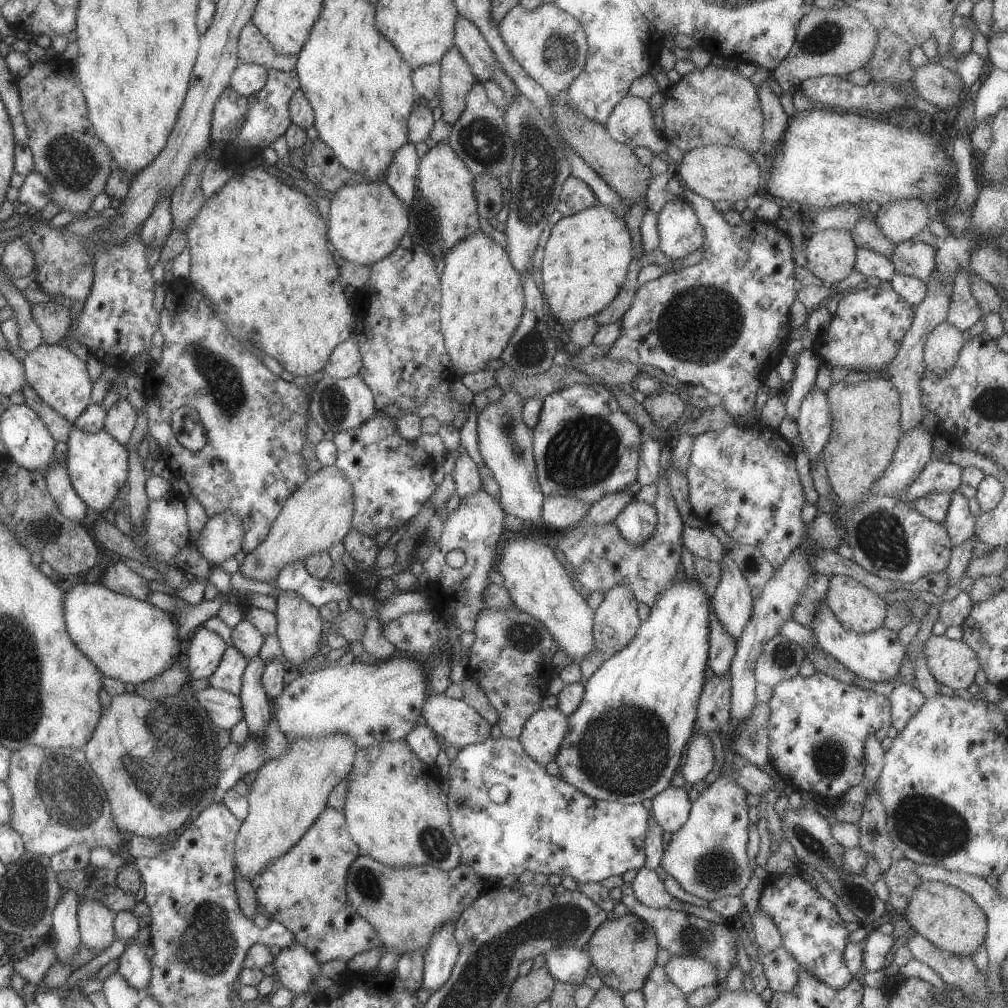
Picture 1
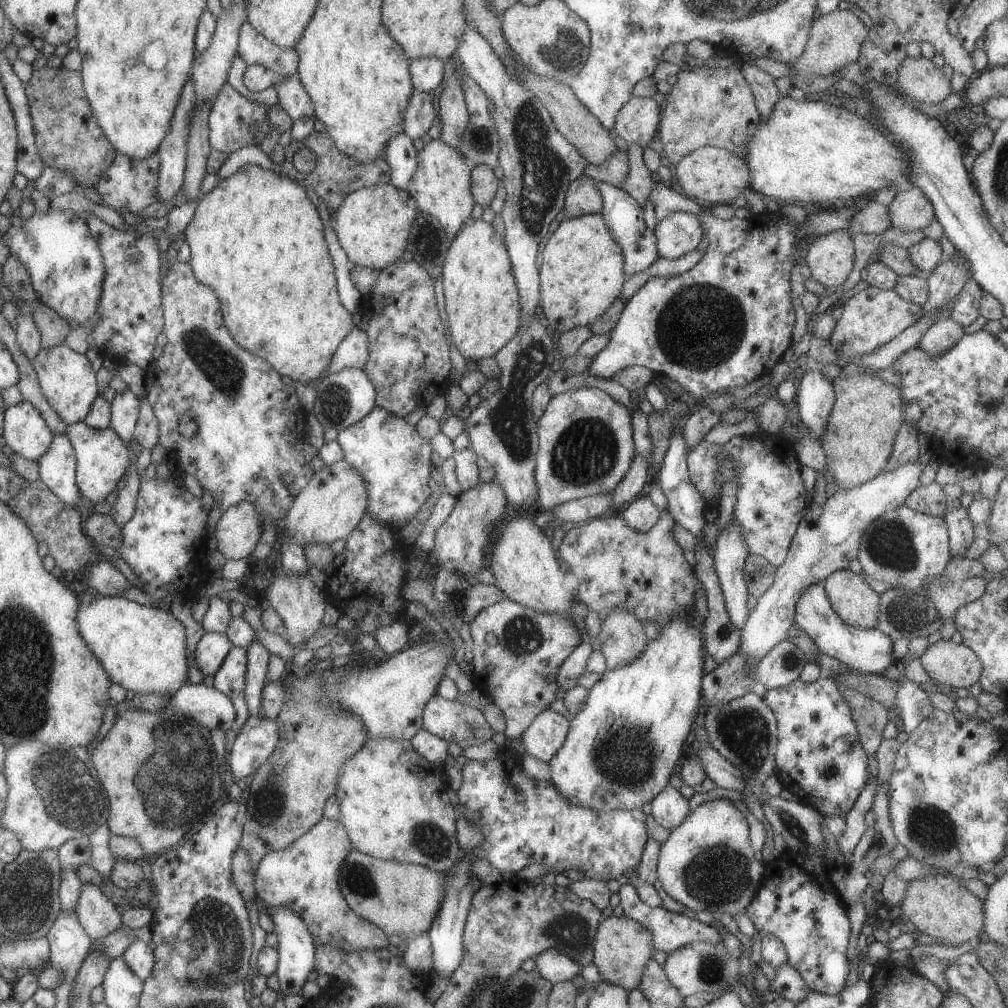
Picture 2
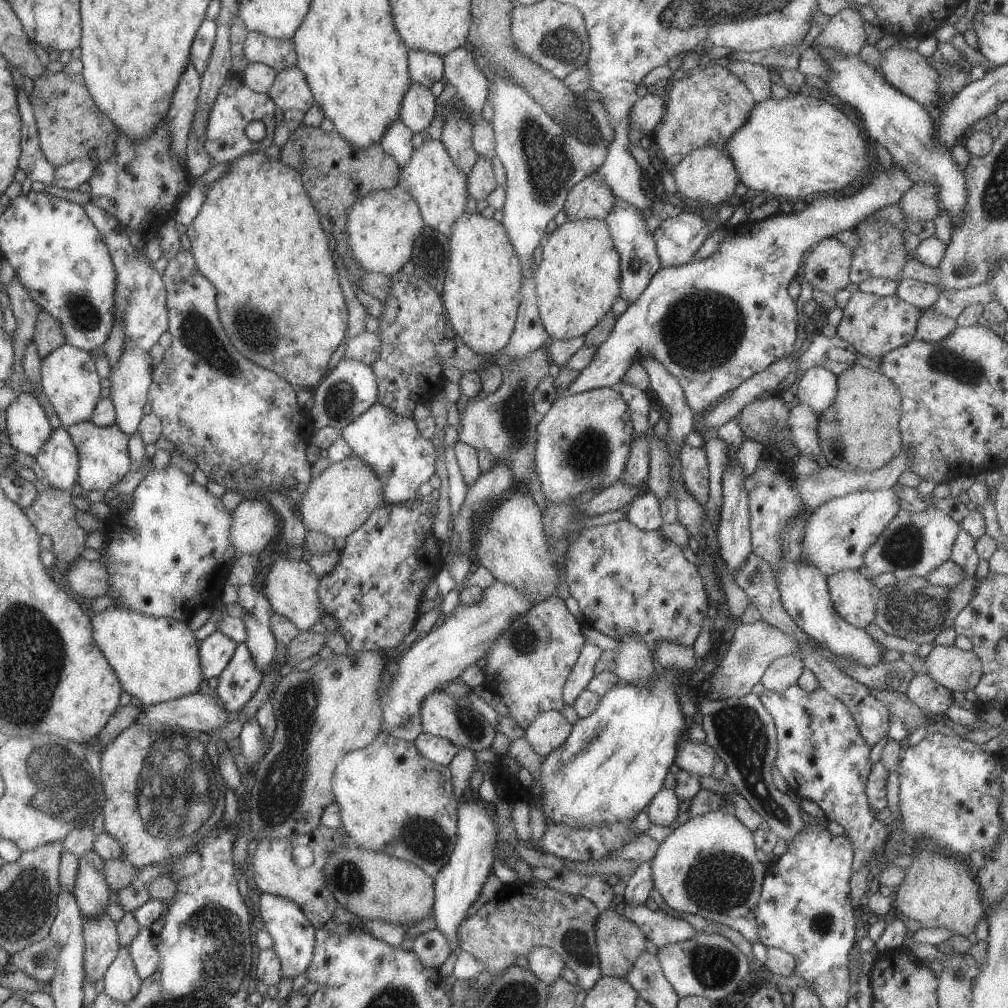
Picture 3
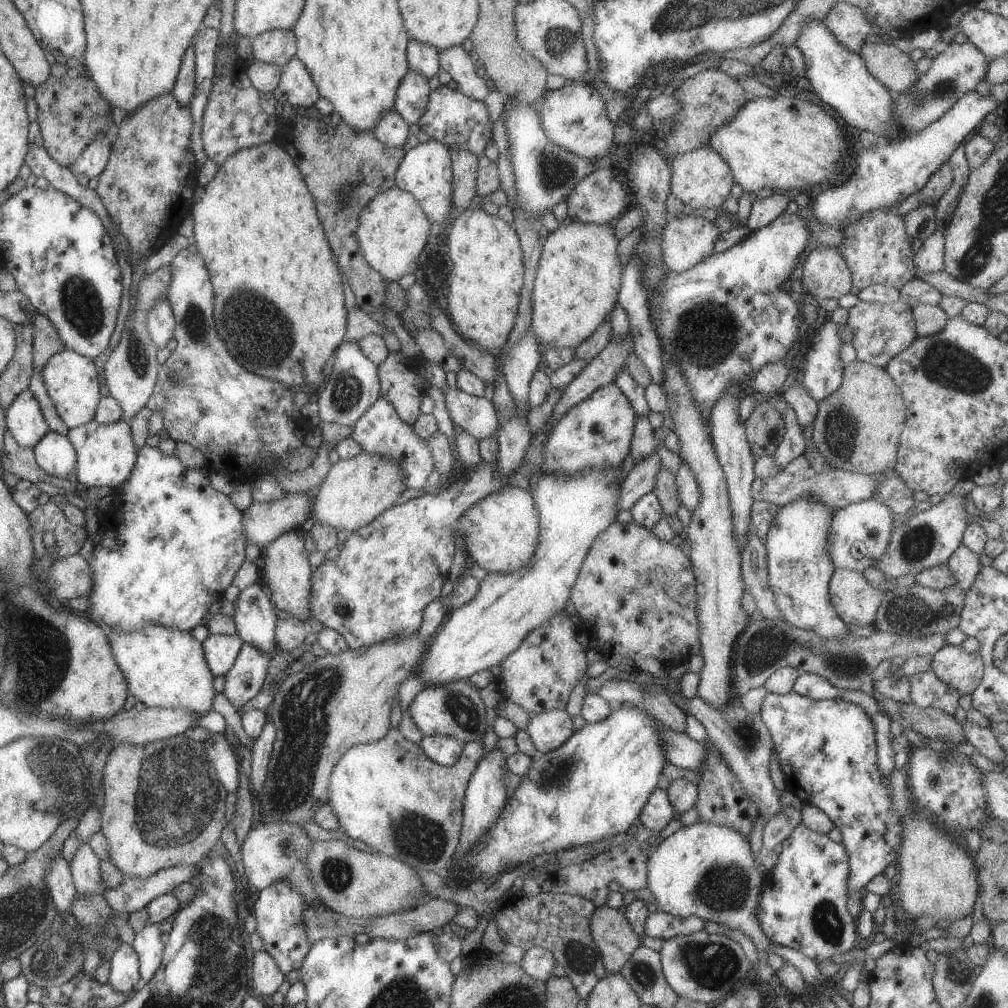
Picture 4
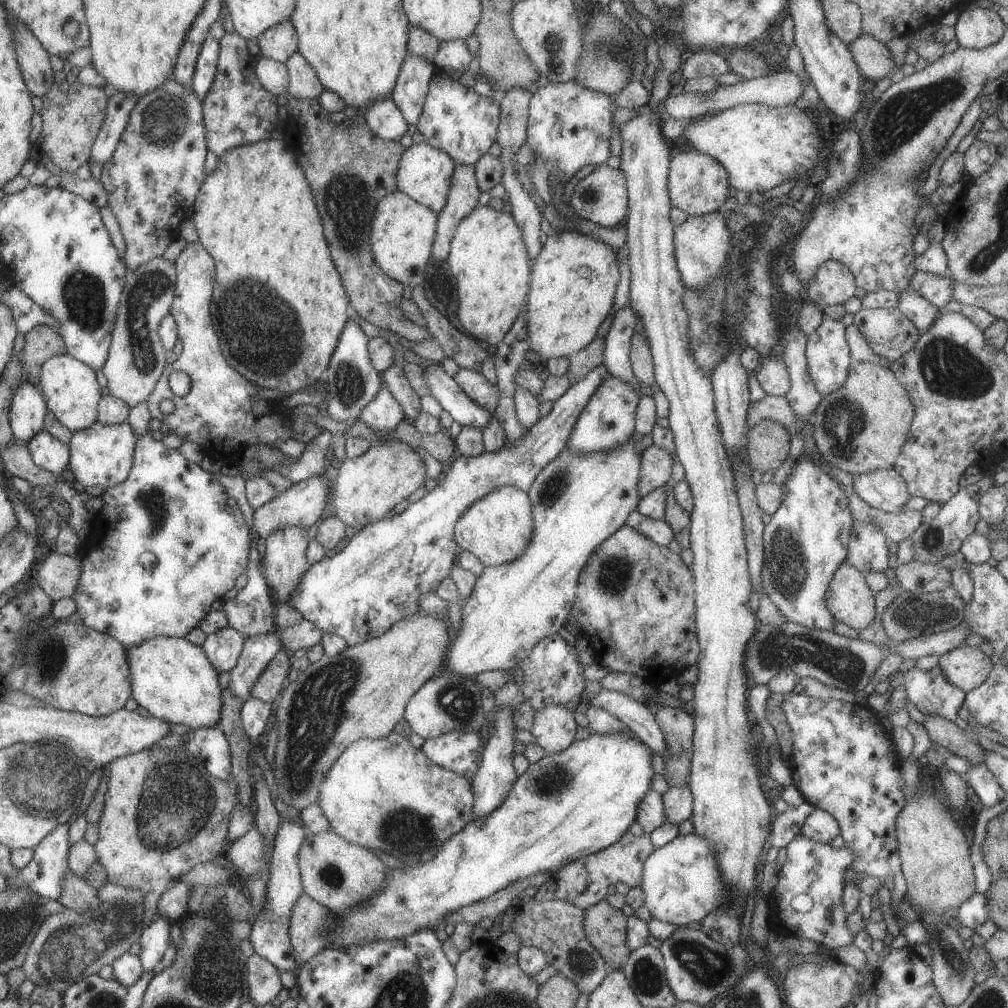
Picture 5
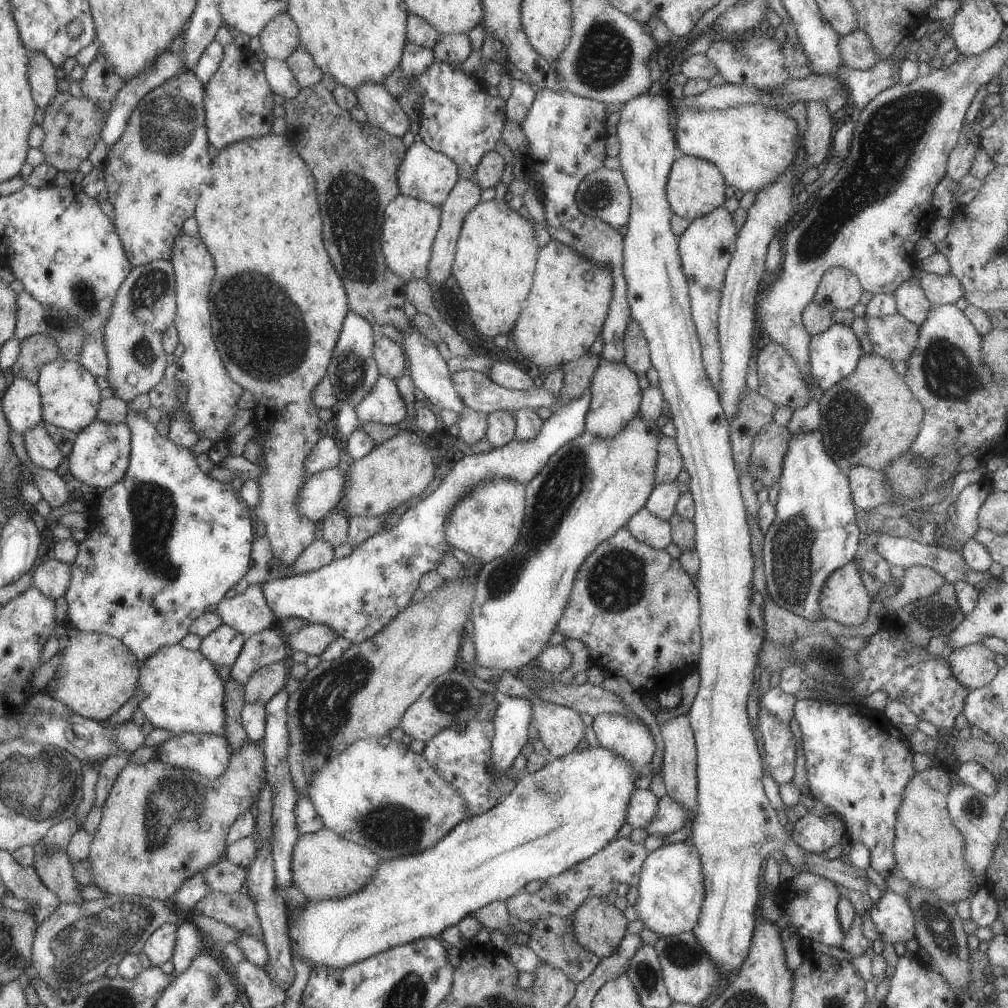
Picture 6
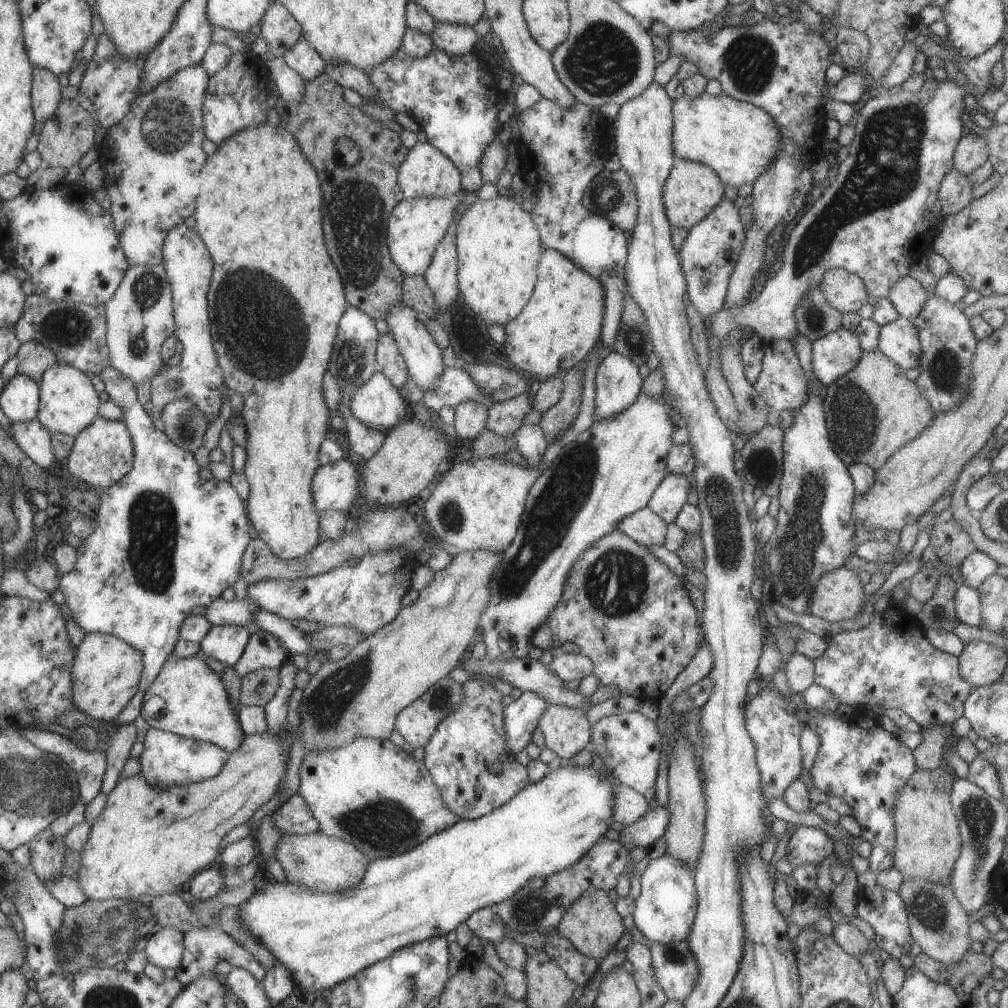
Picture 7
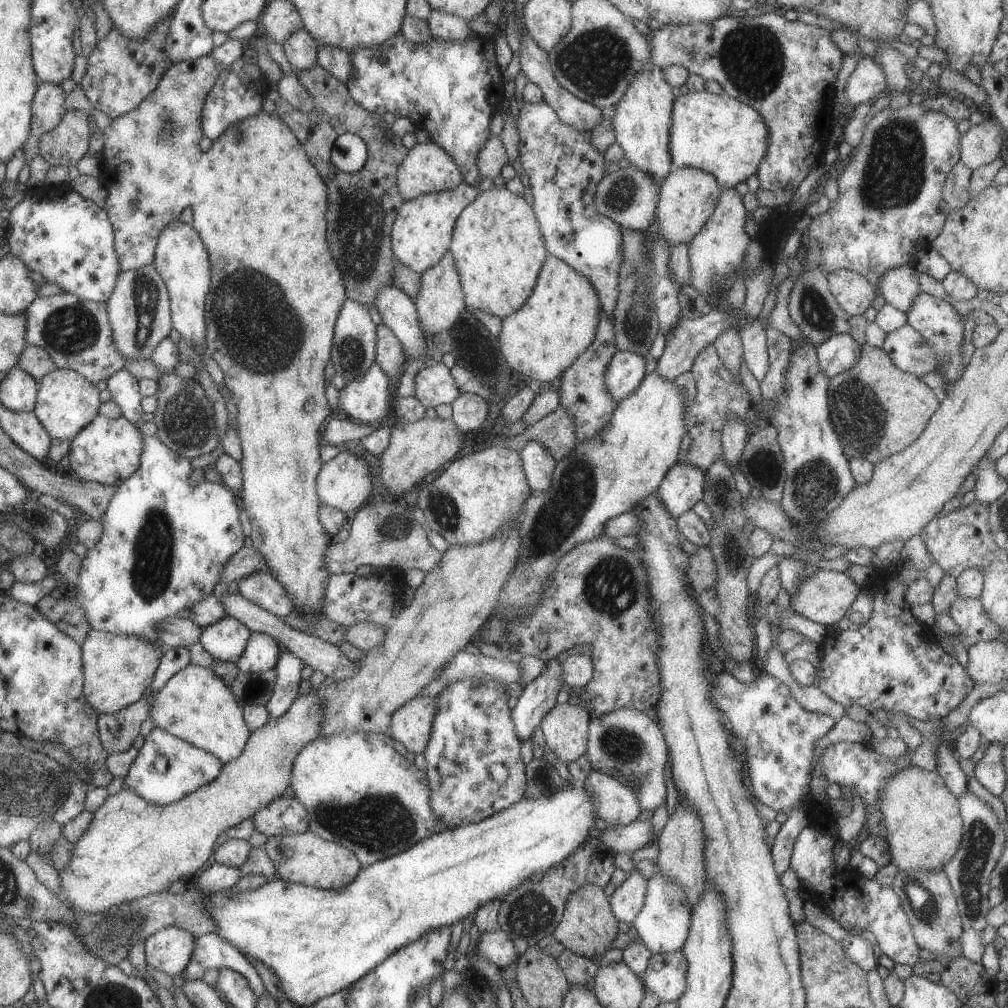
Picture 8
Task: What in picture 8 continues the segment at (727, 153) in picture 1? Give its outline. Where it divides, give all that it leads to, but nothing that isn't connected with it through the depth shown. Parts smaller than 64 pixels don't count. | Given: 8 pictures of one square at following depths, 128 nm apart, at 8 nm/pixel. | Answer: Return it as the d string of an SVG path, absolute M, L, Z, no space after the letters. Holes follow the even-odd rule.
M693 167L674 168L660 184L654 214L656 232L670 247L681 243L688 245L709 220L721 191L712 174Z

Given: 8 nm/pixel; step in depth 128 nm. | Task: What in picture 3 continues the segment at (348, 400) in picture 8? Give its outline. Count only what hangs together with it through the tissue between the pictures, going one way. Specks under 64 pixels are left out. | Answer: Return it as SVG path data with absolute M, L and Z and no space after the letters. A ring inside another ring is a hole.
M375 401L365 412L350 422L339 436L349 446L352 456L361 458L383 482L383 504L397 505L420 497L419 486L434 473L436 448L432 440L423 439L416 422L404 418Z

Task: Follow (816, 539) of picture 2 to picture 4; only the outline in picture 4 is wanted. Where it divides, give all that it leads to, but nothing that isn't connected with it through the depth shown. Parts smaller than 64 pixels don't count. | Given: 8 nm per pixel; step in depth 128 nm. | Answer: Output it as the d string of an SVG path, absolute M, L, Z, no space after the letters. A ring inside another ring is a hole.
M875 497L834 510L830 524L830 545L828 551L835 569L851 569L862 573L866 568L875 567L886 551L892 533L893 513Z

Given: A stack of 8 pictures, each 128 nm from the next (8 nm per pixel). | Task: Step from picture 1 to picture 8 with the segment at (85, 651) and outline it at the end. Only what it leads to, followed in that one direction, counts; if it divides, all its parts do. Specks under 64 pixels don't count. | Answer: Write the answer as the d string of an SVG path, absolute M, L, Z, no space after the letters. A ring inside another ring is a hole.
M189 663L171 676L153 696L148 717L155 727L211 753L222 764L241 754L251 732L242 717L242 706L239 706L228 685L210 668Z

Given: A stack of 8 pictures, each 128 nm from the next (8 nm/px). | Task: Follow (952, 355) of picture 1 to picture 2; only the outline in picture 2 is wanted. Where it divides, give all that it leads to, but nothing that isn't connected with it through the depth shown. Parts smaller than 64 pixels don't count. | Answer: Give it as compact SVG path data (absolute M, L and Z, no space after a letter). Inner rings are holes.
M943 318L937 320L921 336L918 341L918 348L929 356L939 356L945 350L949 350L959 338L962 338L963 334L963 327L957 322L953 322L950 318Z

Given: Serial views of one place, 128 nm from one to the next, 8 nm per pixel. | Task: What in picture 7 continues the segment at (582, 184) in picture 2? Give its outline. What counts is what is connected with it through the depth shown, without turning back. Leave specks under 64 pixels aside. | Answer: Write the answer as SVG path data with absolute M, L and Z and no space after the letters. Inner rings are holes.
M623 169L616 172L601 170L585 188L581 206L591 214L605 218L627 235L635 228L635 188Z

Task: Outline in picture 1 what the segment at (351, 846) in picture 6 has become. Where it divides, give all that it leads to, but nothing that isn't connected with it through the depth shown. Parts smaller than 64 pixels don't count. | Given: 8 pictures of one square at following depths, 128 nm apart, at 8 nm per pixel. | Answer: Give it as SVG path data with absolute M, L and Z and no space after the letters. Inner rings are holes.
M358 855L347 868L345 891L351 908L361 916L375 930L381 945L386 951L391 951L398 956L405 952L425 950L429 944L431 934L435 928L443 926L445 922L454 922L461 912L474 902L485 889L485 881L475 875L467 866L458 865L456 868L444 872L429 865L420 865L407 868L389 868L372 860L367 855Z

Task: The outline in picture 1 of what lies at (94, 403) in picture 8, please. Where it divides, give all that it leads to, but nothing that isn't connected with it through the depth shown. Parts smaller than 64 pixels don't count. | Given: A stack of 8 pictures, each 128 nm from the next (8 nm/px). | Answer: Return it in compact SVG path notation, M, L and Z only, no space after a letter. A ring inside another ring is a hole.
M41 343L28 352L20 363L23 365L24 379L37 396L70 423L87 408L90 403L92 380L88 375L86 362L65 348L64 344Z

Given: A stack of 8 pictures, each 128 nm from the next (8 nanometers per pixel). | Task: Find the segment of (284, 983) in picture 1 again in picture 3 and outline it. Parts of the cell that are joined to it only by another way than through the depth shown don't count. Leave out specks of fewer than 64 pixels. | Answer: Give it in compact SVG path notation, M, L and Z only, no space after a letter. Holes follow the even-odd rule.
M261 893L257 902L259 902L259 916L265 926L264 930L273 939L272 948L279 958L281 978L293 980L293 978L305 974L307 966L311 964L315 928L294 901L291 902L281 896Z

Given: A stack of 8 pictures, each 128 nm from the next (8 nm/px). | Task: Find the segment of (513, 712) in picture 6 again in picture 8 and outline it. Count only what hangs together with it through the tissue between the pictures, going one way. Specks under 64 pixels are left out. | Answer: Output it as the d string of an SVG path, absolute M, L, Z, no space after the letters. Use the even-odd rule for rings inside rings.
M555 658L546 661L544 671L523 686L521 696L510 710L514 731L521 742L529 739L545 713L556 705L555 696L563 684L560 664L561 660Z

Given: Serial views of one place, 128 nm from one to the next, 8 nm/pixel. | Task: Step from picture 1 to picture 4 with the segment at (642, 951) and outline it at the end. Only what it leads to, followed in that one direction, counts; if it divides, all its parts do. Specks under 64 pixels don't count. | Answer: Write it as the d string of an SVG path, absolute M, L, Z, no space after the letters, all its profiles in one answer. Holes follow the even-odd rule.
M606 904L594 908L589 917L589 930L593 942L600 950L602 963L608 973L619 973L623 963L631 956L631 953L640 945L640 940L634 933L625 915L618 909L612 909Z

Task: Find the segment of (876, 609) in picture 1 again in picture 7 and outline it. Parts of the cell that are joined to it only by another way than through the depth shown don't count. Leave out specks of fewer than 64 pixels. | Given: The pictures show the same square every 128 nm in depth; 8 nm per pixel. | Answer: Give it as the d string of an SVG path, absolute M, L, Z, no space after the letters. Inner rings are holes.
M839 567L815 582L807 610L826 622L847 621L855 619L866 600L856 573Z

